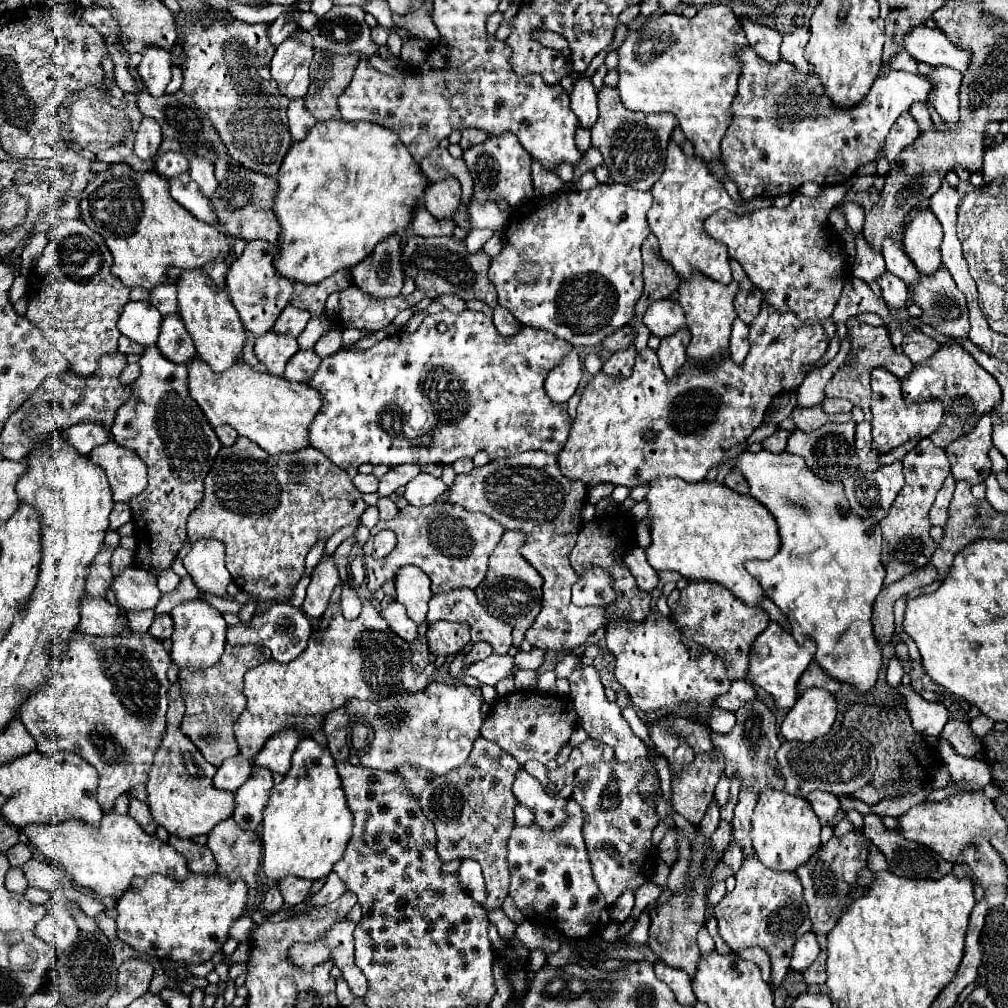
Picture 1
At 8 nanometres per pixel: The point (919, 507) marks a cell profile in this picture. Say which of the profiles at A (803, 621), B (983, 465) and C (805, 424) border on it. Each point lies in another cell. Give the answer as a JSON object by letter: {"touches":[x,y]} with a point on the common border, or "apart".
{"A":{"touches":[881,553]},"B":{"touches":[947,460]},"C":"apart"}

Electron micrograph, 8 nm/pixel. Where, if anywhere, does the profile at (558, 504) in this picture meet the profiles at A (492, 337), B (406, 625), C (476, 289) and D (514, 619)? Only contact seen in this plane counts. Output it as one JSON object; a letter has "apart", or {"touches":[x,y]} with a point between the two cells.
{"A":{"touches":[524,452]},"B":"apart","C":"apart","D":{"touches":[535,570]}}

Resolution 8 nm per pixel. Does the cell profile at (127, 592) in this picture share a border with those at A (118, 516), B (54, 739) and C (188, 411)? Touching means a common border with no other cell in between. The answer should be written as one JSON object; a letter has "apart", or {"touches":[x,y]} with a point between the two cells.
{"A":"apart","B":"apart","C":{"touches":[145,570]}}

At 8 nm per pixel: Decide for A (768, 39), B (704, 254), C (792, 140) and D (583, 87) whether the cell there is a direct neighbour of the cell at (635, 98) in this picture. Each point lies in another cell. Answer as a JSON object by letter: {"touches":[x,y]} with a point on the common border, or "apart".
{"A":{"touches":[744,32]},"B":{"touches":[701,159]},"C":{"touches":[733,99]},"D":"apart"}

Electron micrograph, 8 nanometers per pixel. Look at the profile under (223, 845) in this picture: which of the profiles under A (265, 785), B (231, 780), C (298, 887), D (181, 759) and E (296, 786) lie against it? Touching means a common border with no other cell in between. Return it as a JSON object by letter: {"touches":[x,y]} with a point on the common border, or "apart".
{"A":{"touches":[241,827]},"B":"apart","C":"apart","D":{"touches":[218,824]},"E":{"touches":[261,848]}}

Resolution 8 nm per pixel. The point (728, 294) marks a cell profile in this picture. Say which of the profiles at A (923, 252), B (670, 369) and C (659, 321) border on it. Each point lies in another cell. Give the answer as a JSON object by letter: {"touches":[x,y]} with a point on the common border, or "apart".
{"A":"apart","B":{"touches":[688,343]},"C":{"touches":[683,312]}}

